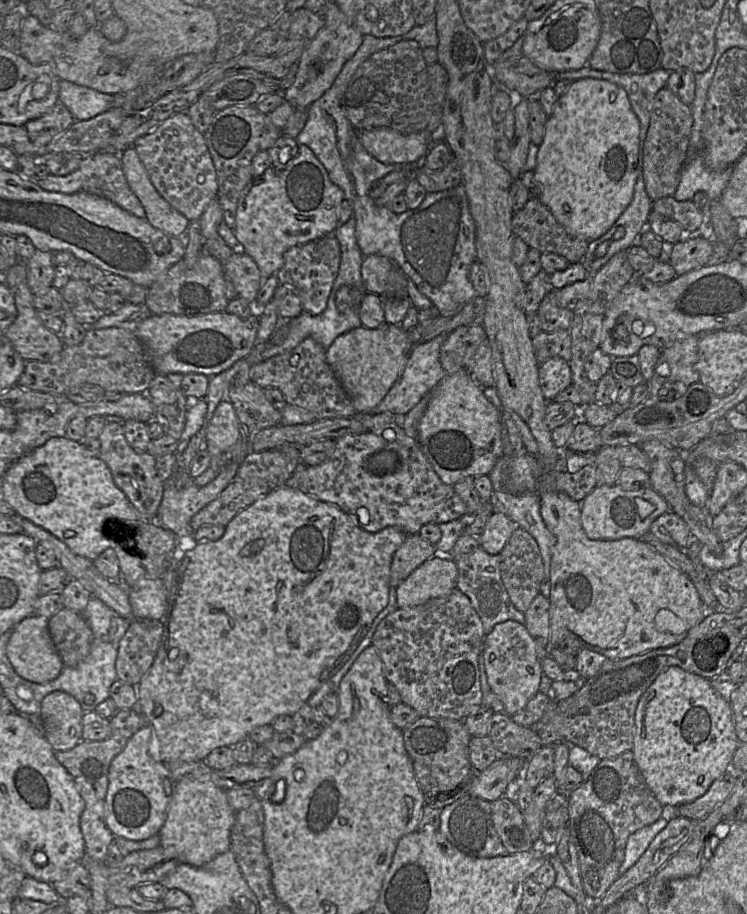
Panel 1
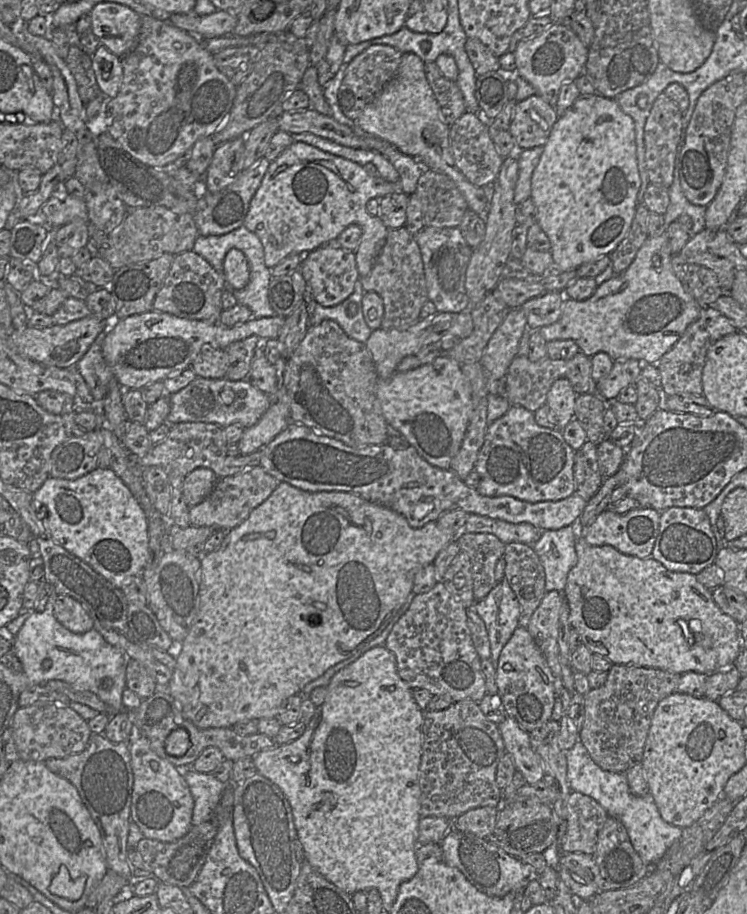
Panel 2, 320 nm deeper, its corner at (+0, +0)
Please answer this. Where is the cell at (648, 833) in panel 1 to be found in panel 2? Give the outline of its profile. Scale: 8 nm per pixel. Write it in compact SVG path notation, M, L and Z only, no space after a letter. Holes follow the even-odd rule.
M579 739L565 753L570 789L591 797L606 810L610 817L620 821L643 863L653 867L671 845L681 837L682 828L668 824L662 819L652 794L647 793L640 797L633 795L625 773L605 771L595 764Z

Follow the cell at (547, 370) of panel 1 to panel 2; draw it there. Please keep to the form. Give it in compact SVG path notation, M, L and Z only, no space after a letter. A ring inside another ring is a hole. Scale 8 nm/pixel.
M566 378L556 380L551 386L546 404L555 416L559 430L563 430L575 418L577 396L578 394Z

